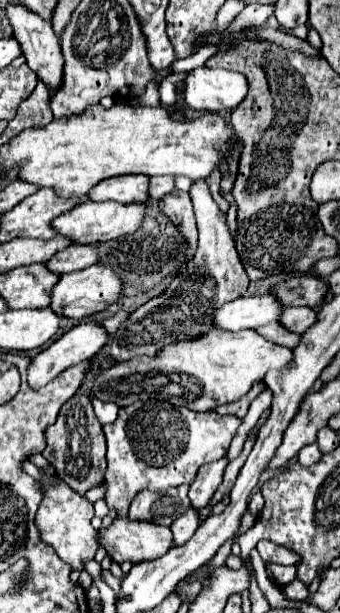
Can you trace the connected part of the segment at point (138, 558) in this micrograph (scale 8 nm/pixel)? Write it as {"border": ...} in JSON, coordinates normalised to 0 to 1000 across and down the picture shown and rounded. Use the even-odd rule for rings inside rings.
{"border":[[[359,845],[324,861],[288,868],[288,884],[347,917],[424,917],[488,904],[506,894],[506,865],[441,852],[388,852]]]}

